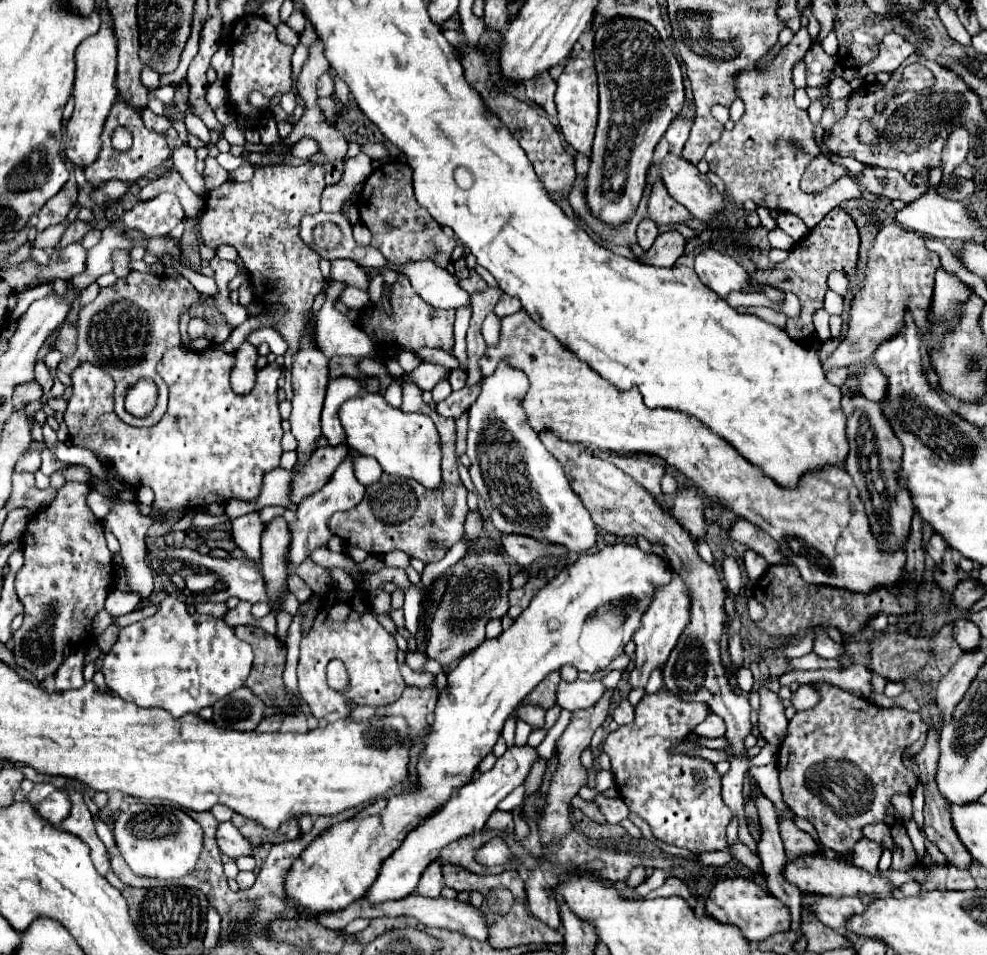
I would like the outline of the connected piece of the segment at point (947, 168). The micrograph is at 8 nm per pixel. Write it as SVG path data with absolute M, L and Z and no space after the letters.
M963 126L953 128L943 148L943 178L953 176L953 168L959 166L969 152L969 132Z

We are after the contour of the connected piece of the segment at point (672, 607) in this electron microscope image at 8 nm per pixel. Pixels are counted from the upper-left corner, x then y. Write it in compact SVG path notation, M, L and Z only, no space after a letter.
M673 572L671 582L665 588L657 588L653 592L653 602L649 604L647 612L641 618L641 628L633 634L633 642L637 644L637 650L635 650L635 668L629 674L631 688L645 686L647 680L649 680L649 674L655 668L661 668L661 664L665 664L665 660L669 658L669 652L677 644L677 638L681 636L681 632L685 630L685 626L691 620L689 610L691 610L689 588L681 580L681 576L677 572Z

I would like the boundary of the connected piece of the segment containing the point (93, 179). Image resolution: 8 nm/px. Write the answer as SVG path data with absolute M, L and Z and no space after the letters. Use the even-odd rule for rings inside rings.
M115 102L115 106L111 108L111 114L109 114L109 120L105 122L105 128L103 128L101 156L99 156L97 164L91 164L91 168L85 168L85 176L95 186L103 184L103 182L107 182L111 178L121 178L121 180L127 180L127 182L135 184L141 176L159 170L165 164L165 160L169 158L169 154L171 154L171 150L169 150L169 144L167 144L167 140L165 140L163 134L155 134L155 132L147 130L145 124L143 124L143 120L141 120L141 116L137 112L133 112L133 108L125 108L125 104ZM117 126L127 128L131 132L131 136L133 136L133 144L125 152L115 150L113 144L111 144L111 136L113 136L113 132L115 132Z

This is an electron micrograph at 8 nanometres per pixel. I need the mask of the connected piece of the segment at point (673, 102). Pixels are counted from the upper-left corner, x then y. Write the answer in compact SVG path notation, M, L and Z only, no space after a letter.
M615 18L603 24L593 54L599 76L599 124L587 174L587 202L597 218L619 226L633 218L653 150L683 108L683 74L675 54L643 20Z

